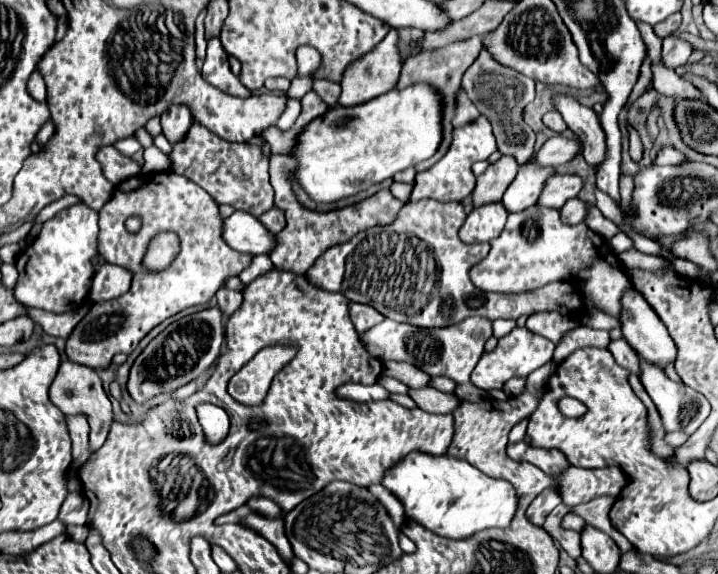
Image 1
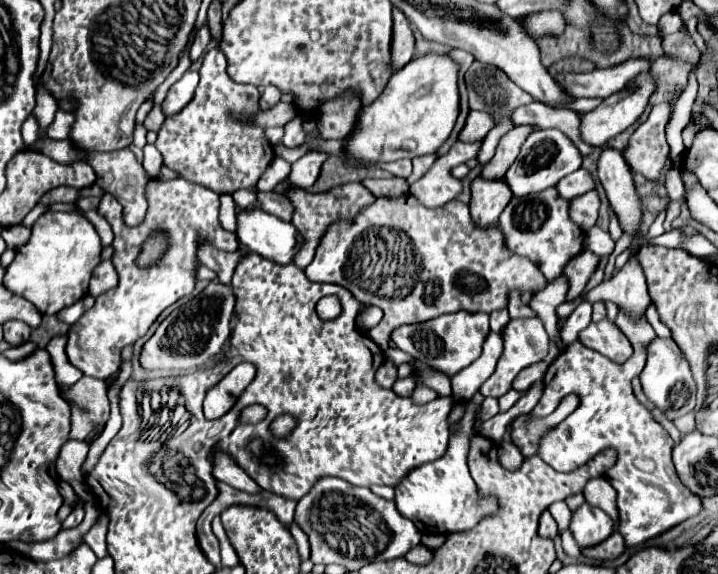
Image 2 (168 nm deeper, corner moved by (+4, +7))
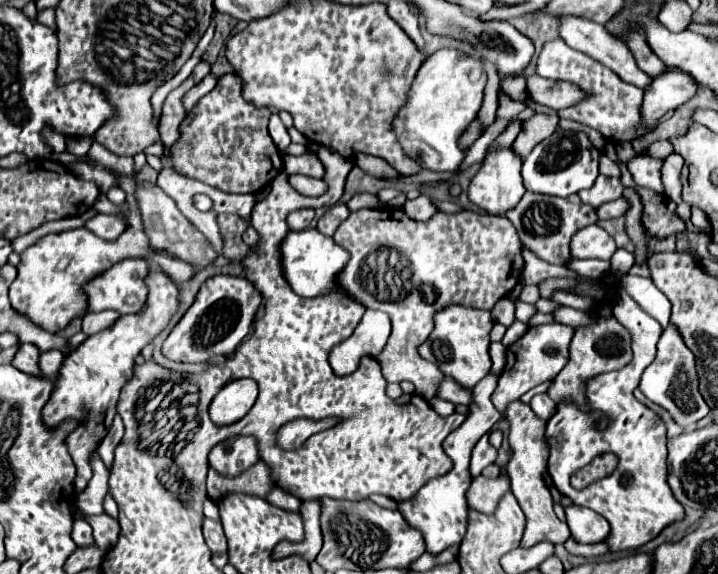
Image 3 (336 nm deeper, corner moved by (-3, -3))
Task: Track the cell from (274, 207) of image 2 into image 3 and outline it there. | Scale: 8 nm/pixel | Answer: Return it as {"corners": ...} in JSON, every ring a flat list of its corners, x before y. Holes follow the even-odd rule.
{"corners":[[304,208,304,210,288,214,286,222,288,222,290,230,306,230,306,228,310,228,312,218,314,218,314,210,312,208]]}

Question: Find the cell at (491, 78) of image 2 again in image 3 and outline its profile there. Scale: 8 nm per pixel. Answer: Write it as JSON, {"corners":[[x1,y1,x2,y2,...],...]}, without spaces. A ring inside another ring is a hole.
{"corners":[[498,88,498,110,496,110,496,120,510,120,518,112,526,110,526,104,514,100,510,94,506,94,502,88]]}

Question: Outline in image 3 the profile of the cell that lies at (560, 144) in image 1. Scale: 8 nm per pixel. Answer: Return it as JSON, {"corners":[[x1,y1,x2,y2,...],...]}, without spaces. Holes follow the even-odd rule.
{"corners":[[678,70,658,74,658,78,650,80,650,90,644,90,644,100,640,106,640,126,654,128,668,110,674,110,690,100,694,92,696,84,688,78,688,74]]}

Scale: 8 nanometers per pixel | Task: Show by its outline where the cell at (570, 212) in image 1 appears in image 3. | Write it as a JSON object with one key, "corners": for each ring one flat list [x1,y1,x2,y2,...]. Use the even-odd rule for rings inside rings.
{"corners":[[618,198,614,202,606,202,602,208,596,210,596,214,598,214,598,220,610,220,610,218,624,216,626,210,628,210,628,202,624,198]]}

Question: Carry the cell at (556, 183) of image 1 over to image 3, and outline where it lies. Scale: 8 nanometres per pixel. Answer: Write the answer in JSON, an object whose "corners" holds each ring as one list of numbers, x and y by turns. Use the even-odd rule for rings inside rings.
{"corners":[[598,176,594,186,590,190,580,190,578,196,582,198,582,202,586,202,588,206,592,208,598,208,602,206,604,202,610,202,610,200,616,200,622,196,622,182,620,178,608,178,608,176]]}

